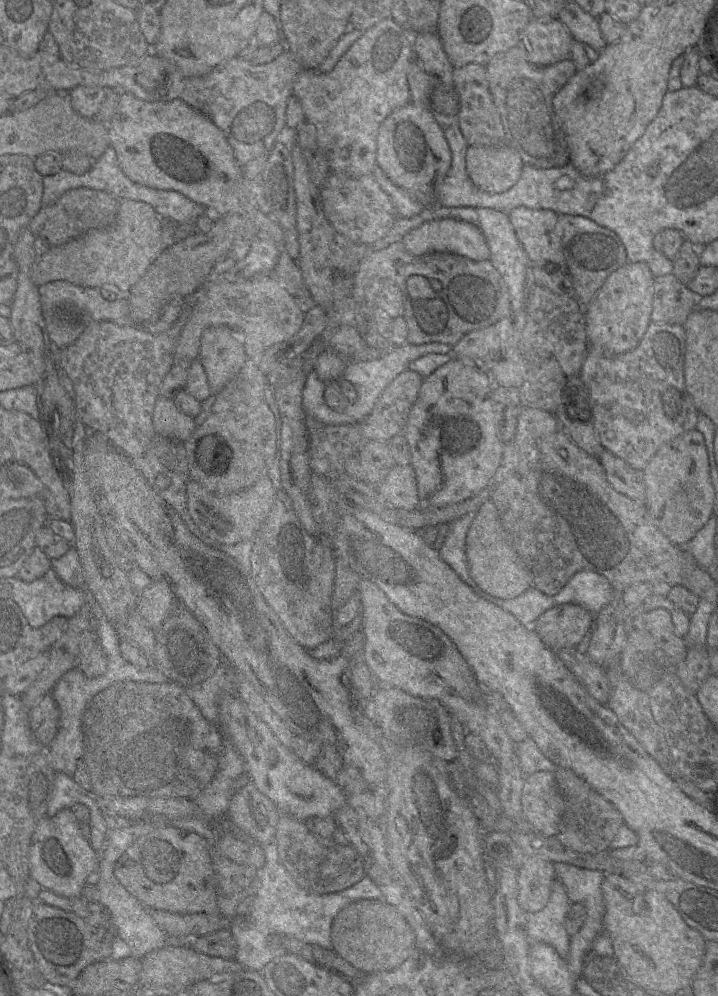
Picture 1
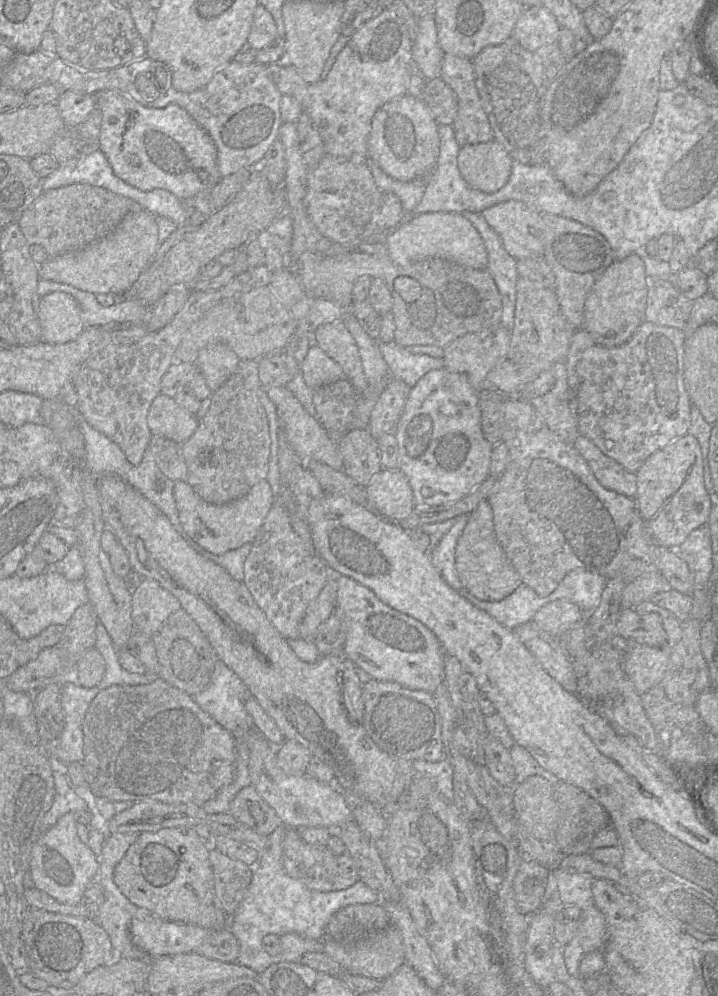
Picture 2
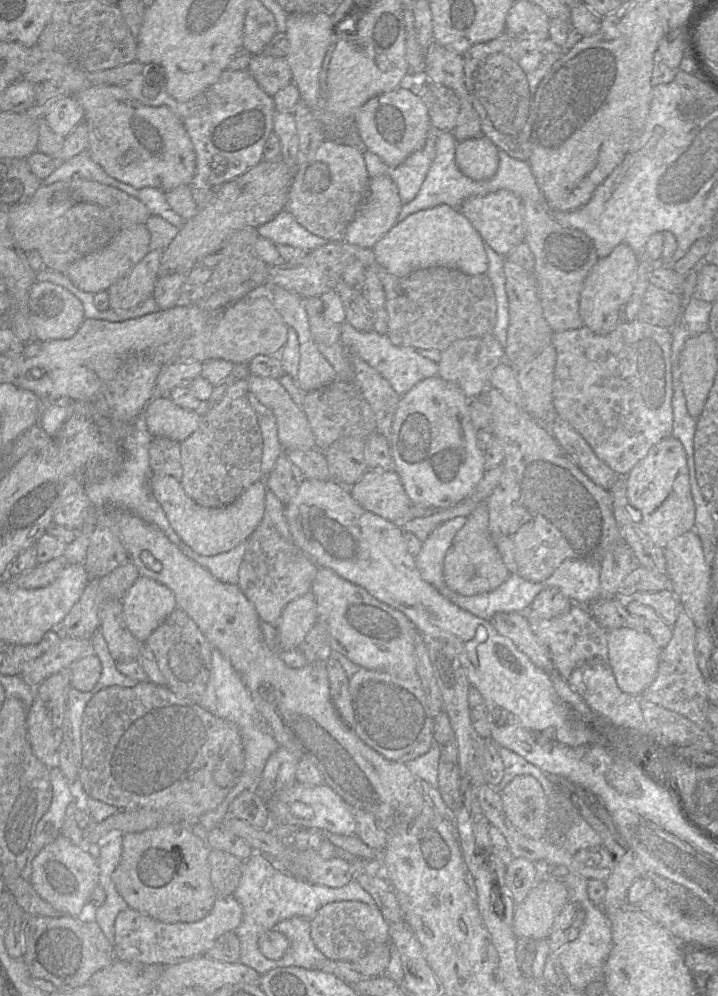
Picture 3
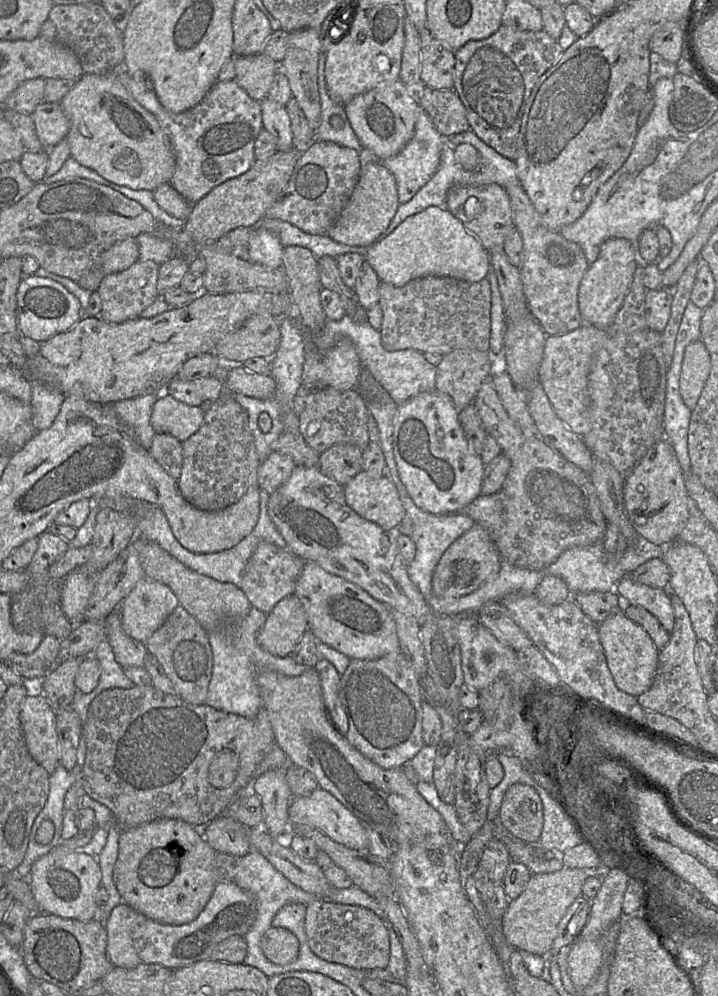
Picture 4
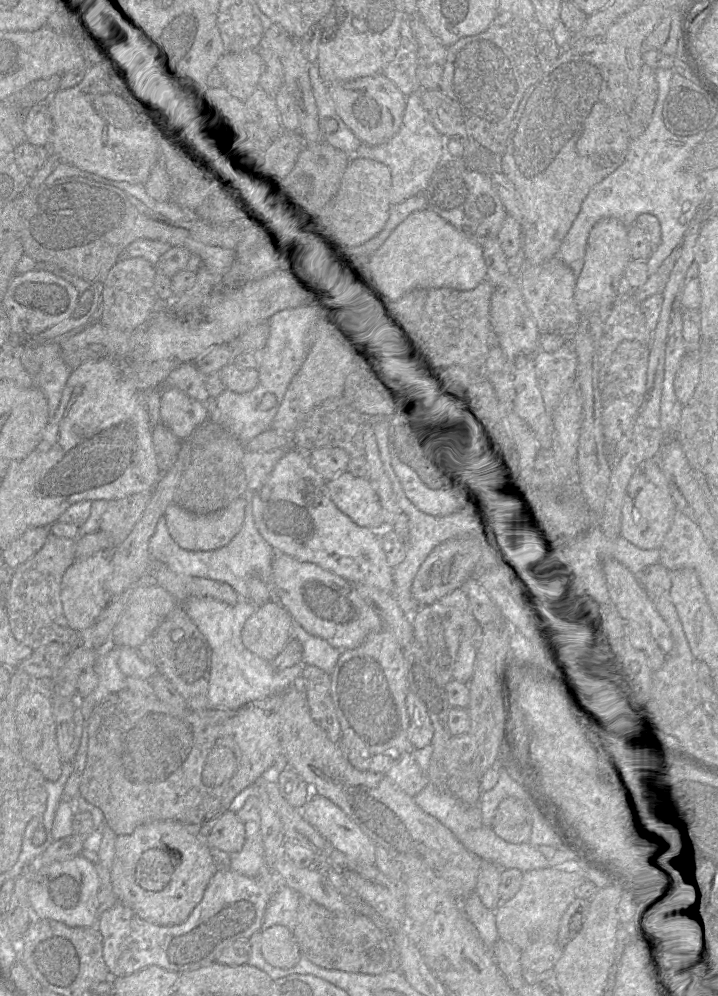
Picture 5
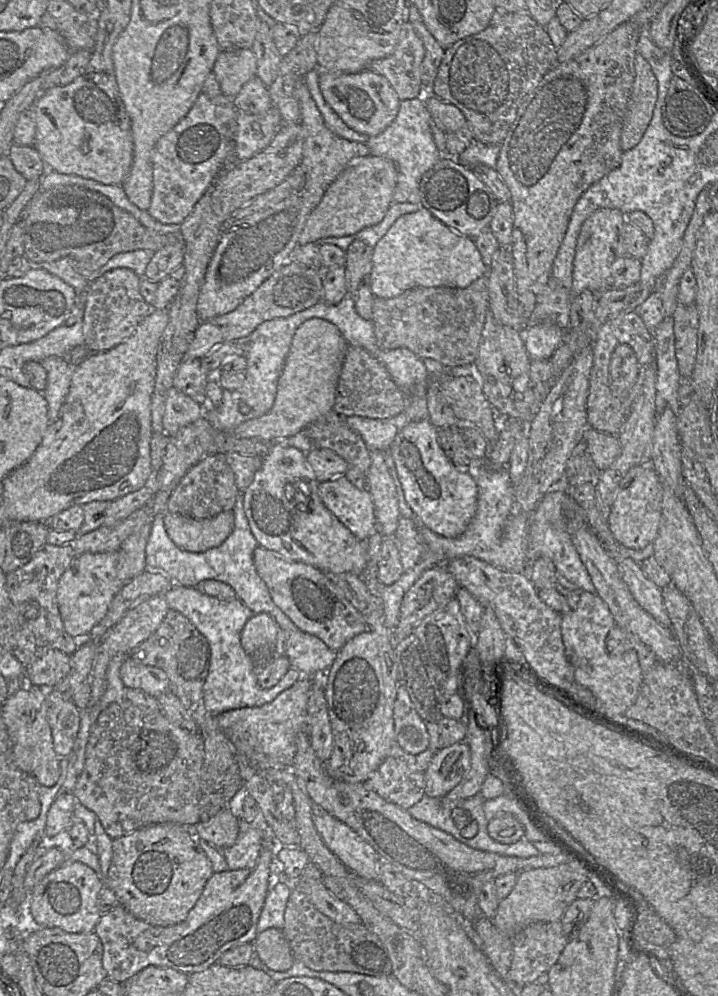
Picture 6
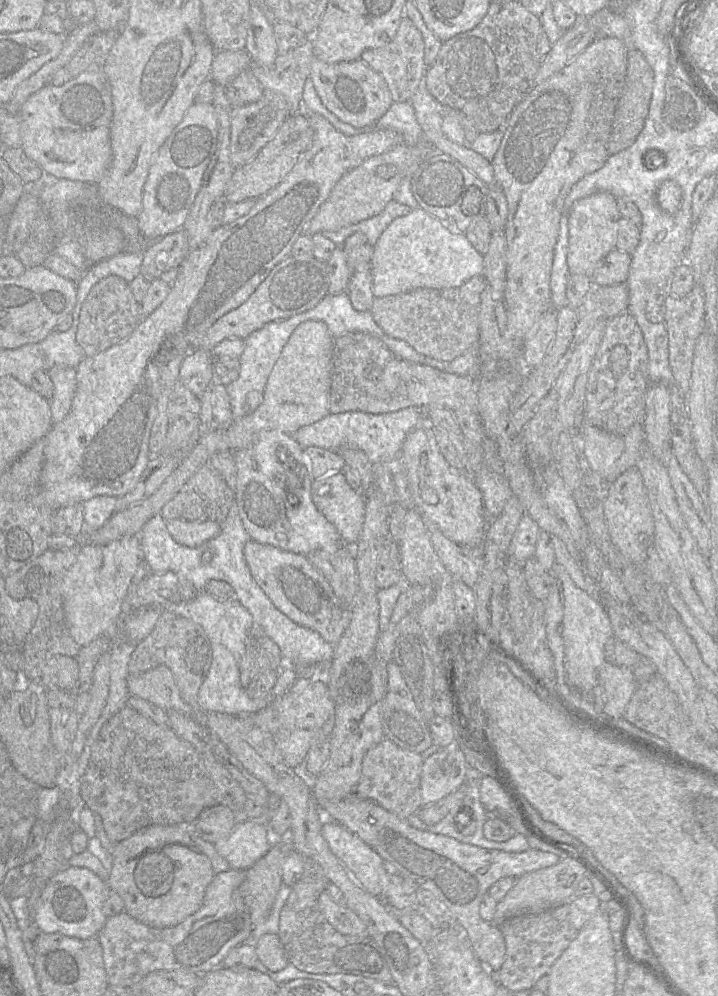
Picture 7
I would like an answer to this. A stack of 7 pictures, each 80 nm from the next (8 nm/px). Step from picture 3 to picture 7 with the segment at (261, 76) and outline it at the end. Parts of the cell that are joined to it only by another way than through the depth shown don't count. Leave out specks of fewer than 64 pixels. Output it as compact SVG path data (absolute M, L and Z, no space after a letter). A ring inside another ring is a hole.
M246 49L217 51L211 65L211 79L215 84L226 86L242 71L251 69L253 60Z

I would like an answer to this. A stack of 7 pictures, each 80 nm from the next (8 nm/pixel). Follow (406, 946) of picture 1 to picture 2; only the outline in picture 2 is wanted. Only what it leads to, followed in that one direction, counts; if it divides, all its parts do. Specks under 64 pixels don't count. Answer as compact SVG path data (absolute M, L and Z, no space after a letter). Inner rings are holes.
M389 925L383 931L380 931L380 932L376 933L375 935L371 935L369 938L361 939L353 944L341 944L341 943L335 942L334 940L332 940L332 938L329 935L326 935L326 928L325 928L325 937L321 940L324 941L324 952L327 955L329 955L333 960L337 961L344 968L344 970L346 970L347 972L352 973L354 975L365 976L365 977L374 978L374 979L378 979L378 980L384 980L387 977L391 976L393 973L395 973L398 970L398 968L403 963L405 963L405 948L404 948L402 936L401 936L400 931L393 925Z

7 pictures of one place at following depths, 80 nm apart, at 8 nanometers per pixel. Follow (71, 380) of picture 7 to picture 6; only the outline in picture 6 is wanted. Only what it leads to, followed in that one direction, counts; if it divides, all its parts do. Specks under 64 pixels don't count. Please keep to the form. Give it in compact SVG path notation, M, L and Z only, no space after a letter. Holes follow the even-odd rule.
M50 356L39 362L47 373L43 392L48 405L49 422L55 420L69 392L74 364L65 358Z

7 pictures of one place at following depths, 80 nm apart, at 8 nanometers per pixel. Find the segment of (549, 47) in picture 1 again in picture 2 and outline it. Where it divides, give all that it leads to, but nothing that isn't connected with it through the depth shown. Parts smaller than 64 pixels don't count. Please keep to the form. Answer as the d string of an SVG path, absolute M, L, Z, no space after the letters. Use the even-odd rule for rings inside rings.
M542 5L525 8L513 29L512 36L526 50L535 51L558 43L562 27Z

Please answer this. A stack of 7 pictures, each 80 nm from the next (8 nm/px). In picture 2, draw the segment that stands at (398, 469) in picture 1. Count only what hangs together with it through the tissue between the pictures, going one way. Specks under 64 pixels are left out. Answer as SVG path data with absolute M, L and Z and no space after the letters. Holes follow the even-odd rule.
M382 469L365 486L369 508L385 519L407 517L415 507L412 489L400 470Z

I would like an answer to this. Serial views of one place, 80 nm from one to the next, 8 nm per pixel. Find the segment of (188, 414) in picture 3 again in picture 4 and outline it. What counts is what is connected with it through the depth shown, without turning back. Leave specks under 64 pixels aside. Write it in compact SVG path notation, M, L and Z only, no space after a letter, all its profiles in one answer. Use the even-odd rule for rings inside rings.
M165 389L153 406L150 422L156 433L170 434L183 442L197 432L204 416L200 406L180 402Z

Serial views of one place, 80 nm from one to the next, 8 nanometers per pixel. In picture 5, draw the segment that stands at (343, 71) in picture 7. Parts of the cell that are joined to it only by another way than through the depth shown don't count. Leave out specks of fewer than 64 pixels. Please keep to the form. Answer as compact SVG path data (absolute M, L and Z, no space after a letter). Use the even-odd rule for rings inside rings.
M383 74L332 82L328 90L337 114L363 144L381 145L400 129L407 97Z

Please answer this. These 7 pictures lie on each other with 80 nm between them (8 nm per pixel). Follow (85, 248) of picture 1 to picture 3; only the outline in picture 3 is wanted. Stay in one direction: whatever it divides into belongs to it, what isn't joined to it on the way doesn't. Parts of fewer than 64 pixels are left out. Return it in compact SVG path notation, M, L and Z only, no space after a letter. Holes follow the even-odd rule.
M136 224L121 230L107 245L72 263L63 273L72 283L85 292L95 294L127 276L150 252L150 233L146 224Z

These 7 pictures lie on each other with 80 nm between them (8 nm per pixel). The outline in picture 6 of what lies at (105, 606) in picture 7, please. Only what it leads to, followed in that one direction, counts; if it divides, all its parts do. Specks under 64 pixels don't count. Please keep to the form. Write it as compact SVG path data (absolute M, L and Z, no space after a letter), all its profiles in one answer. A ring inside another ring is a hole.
M118 551L83 553L77 555L60 577L57 603L65 631L77 640L89 637L92 629L104 618L108 608L123 583L117 576Z

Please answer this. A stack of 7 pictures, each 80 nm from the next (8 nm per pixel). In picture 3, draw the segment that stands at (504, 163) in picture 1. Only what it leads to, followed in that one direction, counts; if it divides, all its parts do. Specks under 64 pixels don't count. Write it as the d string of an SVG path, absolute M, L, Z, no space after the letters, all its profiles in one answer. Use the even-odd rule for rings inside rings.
M484 136L464 140L456 148L456 165L474 181L487 180L498 170L498 152L497 146Z

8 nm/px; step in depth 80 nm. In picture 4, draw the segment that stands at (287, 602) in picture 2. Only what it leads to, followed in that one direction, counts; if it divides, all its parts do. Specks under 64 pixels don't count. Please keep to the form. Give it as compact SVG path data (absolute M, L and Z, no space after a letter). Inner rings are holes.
M262 541L255 548L245 567L241 589L253 607L268 614L280 600L294 594L296 582L304 565L305 561L288 548Z

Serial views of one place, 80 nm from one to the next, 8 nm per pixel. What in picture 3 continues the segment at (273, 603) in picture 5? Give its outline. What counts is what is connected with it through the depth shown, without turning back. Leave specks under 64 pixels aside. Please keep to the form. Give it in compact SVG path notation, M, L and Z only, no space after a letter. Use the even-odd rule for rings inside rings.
M311 592L288 603L275 624L281 648L297 649L316 623L317 605Z

